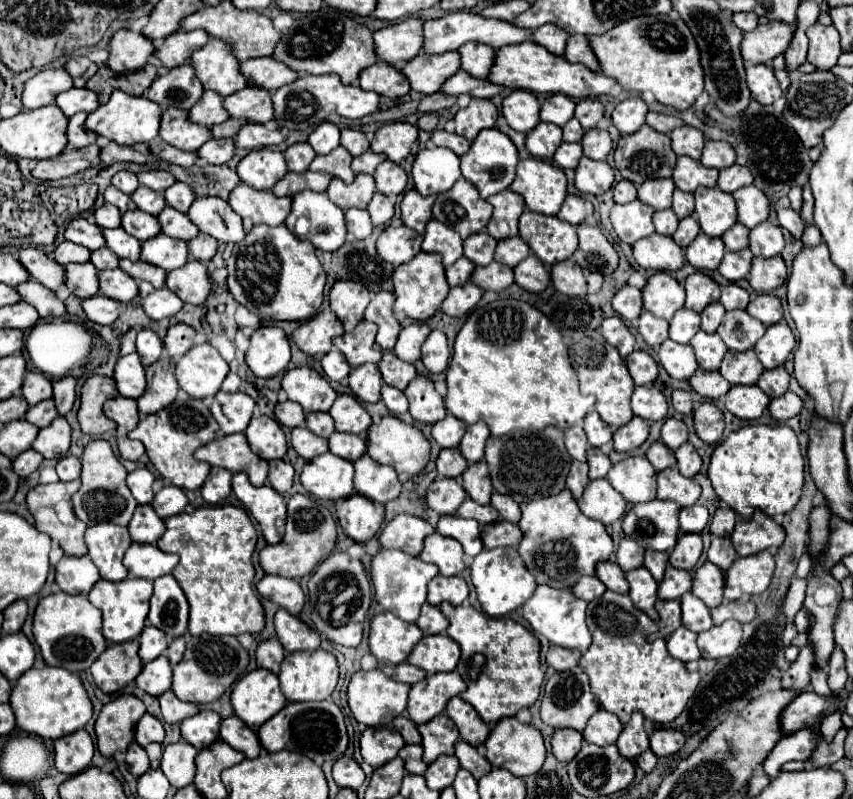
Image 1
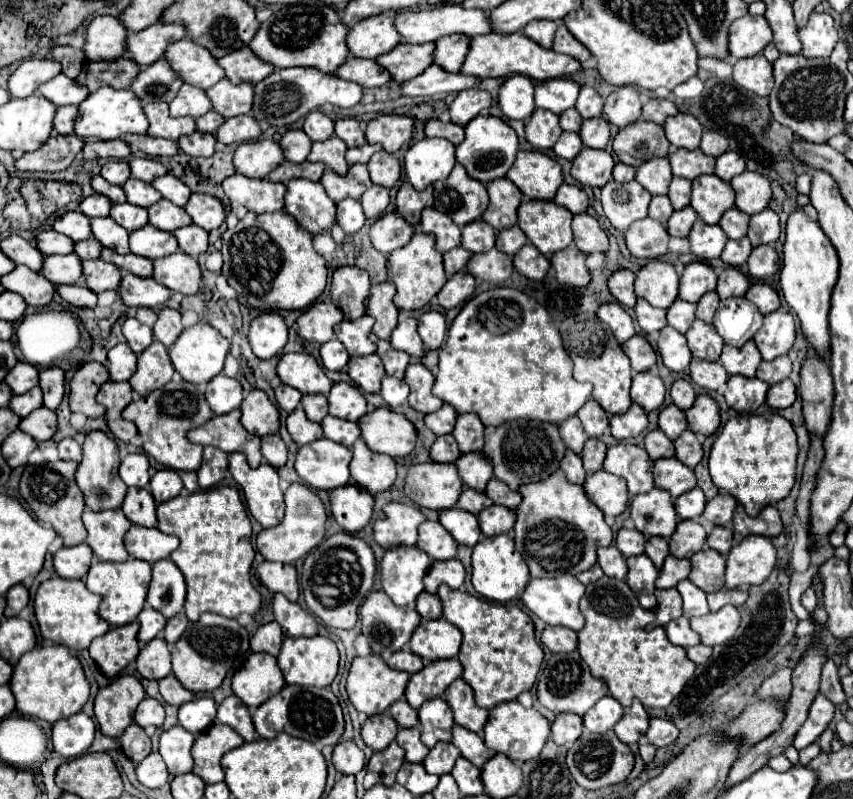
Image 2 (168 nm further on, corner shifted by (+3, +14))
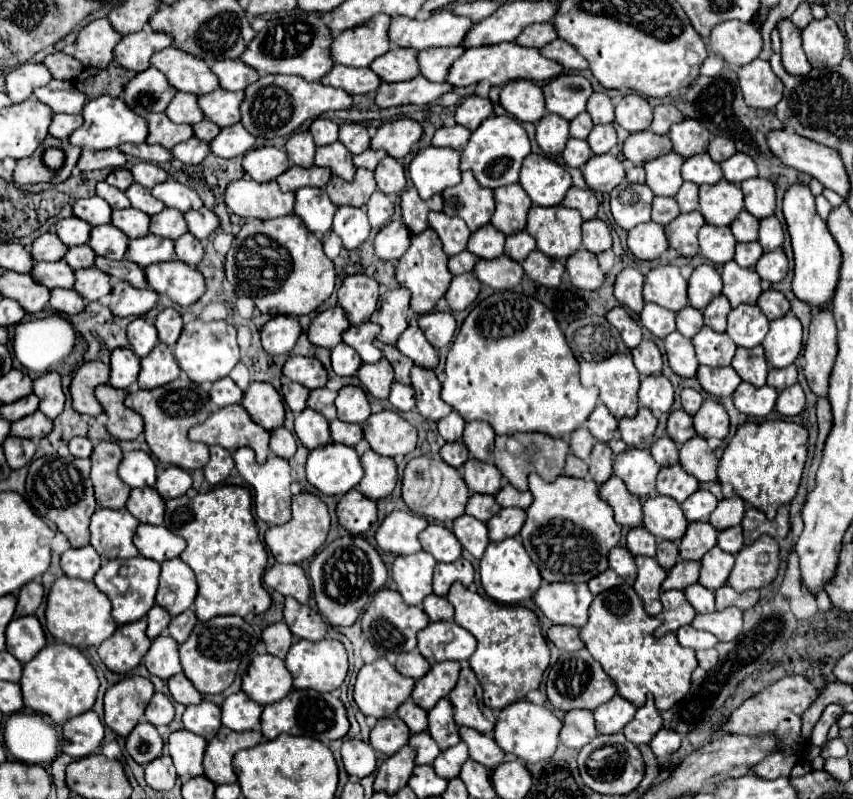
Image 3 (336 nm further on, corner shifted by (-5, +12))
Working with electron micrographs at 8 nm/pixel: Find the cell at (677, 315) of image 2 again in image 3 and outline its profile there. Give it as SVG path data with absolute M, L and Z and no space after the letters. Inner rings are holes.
M686 306L682 308L678 314L676 314L676 328L682 336L686 338L692 338L700 328L704 326L702 322L702 312L692 308L692 306Z

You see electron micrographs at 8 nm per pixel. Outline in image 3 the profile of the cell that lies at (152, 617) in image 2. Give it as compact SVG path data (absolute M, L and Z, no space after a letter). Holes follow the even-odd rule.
M152 606L152 610L146 614L148 618L148 630L146 630L146 636L150 640L154 640L156 636L160 636L164 632L164 628L170 624L172 616L168 614L168 610L164 610L162 606Z

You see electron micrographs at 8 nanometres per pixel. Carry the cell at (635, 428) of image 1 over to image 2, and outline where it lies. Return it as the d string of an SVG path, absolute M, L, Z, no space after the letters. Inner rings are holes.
M632 404L628 408L628 412L612 416L610 418L610 428L612 428L612 436L616 440L628 440L628 438L636 438L638 434L642 434L648 426L648 418L644 408L640 408L638 404Z

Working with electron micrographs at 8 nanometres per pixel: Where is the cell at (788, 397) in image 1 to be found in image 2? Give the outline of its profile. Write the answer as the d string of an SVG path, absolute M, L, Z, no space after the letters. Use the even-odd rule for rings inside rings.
M782 380L780 384L774 384L768 388L768 396L766 402L772 408L788 408L792 406L796 400L796 386L792 384L792 380Z

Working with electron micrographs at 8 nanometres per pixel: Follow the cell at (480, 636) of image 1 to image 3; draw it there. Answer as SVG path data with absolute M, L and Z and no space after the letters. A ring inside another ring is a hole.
M460 582L452 584L446 598L456 610L454 622L466 628L478 640L478 648L470 658L470 666L480 680L484 704L488 708L502 710L504 706L526 698L530 690L540 686L544 670L550 664L550 648L532 610L516 604L500 604L492 598L470 592Z

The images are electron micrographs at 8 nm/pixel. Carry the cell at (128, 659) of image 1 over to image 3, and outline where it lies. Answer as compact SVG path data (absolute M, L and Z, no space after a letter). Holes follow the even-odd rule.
M136 620L116 628L112 638L98 646L100 660L118 674L134 670L148 652L150 640L146 636L146 620Z

